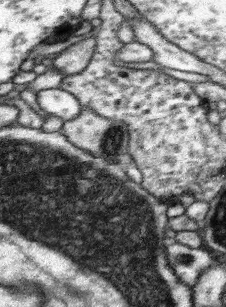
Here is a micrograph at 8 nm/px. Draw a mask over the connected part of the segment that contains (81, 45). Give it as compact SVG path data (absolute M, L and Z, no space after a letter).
M95 34L68 47L54 60L55 68L65 76L84 72L90 66L98 45L97 34Z

